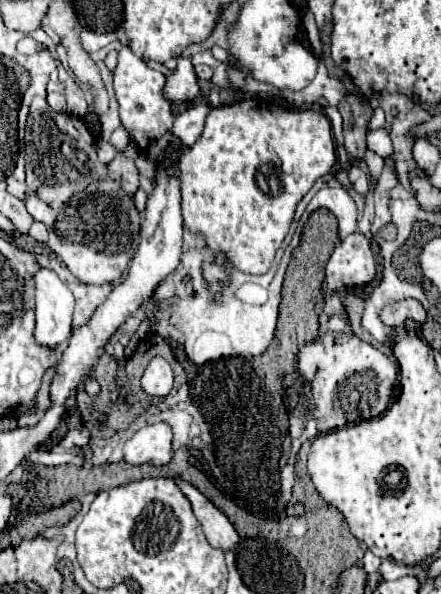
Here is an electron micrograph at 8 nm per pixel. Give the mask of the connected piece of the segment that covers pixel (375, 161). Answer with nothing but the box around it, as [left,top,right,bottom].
[365,151,383,183]

